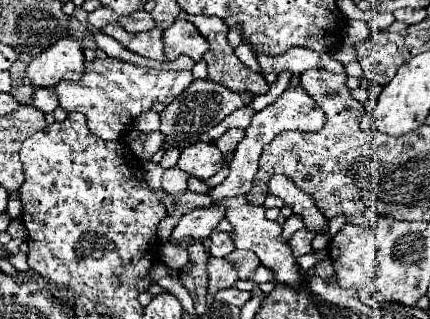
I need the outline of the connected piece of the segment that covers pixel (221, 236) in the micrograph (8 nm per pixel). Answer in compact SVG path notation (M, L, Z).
M217 231L211 233L211 237L209 237L209 253L213 257L225 257L233 249L235 249L235 245L231 243L229 233L217 233Z

